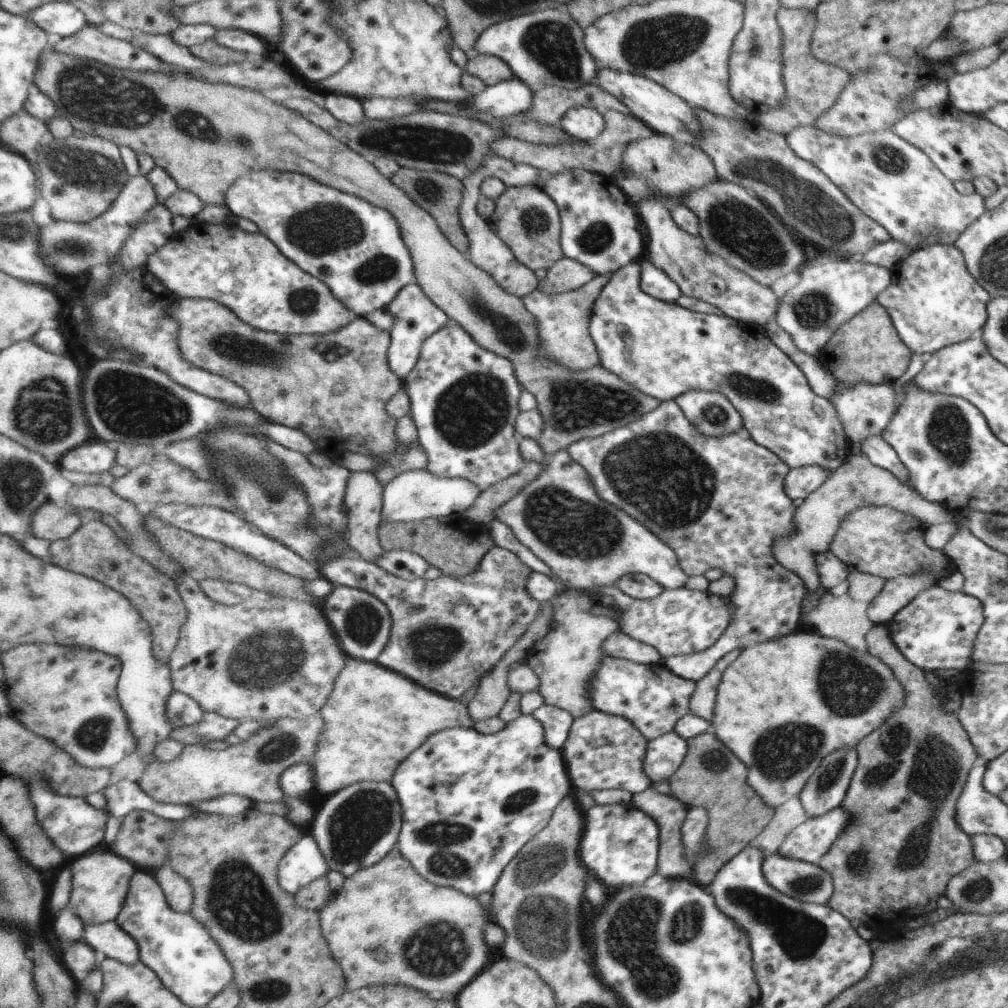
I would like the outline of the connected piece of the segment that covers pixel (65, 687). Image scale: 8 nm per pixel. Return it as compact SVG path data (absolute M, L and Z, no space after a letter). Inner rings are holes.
M28 644L6 652L2 658L7 676L4 690L9 696L12 714L30 730L57 742L87 767L111 768L139 750L141 740L130 726L131 718L120 707L119 684L123 675L120 657L62 644Z

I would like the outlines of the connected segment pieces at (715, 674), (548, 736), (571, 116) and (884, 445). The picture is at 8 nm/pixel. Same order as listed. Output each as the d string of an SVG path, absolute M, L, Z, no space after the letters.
M741 648L731 650L724 660L720 659L716 666L700 679L694 698L691 700L691 713L706 719L708 722L714 718L715 703L718 699L719 684L722 682L721 676L724 669L738 658L742 652Z
M543 703L532 714L545 728L545 741L554 748L563 749L572 723L575 721L568 711Z
M577 106L567 110L558 125L574 140L591 141L604 130L605 120L597 110Z
M878 434L876 437L866 439L860 446L860 452L866 455L872 464L891 472L895 477L907 484L908 470L898 458L897 452Z

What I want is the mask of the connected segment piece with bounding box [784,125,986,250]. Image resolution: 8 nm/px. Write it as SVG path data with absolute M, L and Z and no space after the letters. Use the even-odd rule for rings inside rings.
M816 125L809 126L798 126L785 134L786 142L791 145L791 148L805 161L815 164L820 168L861 210L867 213L868 216L872 217L872 220L879 221L880 225L883 225L890 236L895 236L896 240L902 241L907 245L910 245L913 250L914 248L922 248L924 246L933 245L936 243L944 243L947 245L952 245L956 240L956 237L976 219L984 214L986 210L984 207L983 196L980 196L976 192L970 195L962 195L958 193L958 190L954 188L953 181L935 165L935 163L919 148L911 145L908 141L898 136L892 129L885 129L881 132L879 131L868 131L867 133L862 133L861 135L852 136L840 136L834 133L829 133Z

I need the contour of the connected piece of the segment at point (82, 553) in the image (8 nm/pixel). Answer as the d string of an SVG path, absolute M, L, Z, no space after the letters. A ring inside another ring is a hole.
M95 519L84 523L73 535L68 538L54 541L50 545L50 554L53 558L52 562L60 565L69 571L77 574L88 576L88 578L96 578L104 584L108 584L115 588L118 592L124 593L131 601L135 603L135 607L143 614L143 617L151 624L154 636L155 655L168 664L172 653L178 646L183 626L189 617L189 608L185 603L182 593L179 591L179 584L176 579L156 568L150 561L142 555L136 554L130 547L126 546L126 542L114 532L114 528L110 524L106 524L104 520Z

